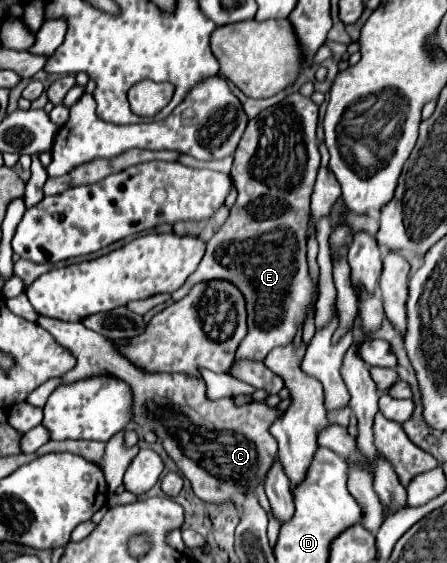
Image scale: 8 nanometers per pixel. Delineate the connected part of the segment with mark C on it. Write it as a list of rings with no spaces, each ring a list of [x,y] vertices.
[[[38,318],[42,328],[46,328],[64,348],[68,348],[78,364],[60,380],[48,380],[38,386],[30,396],[28,404],[44,406],[52,388],[56,384],[68,384],[72,380],[82,380],[96,372],[112,372],[130,384],[134,392],[134,420],[152,428],[162,440],[166,452],[190,480],[194,494],[208,504],[236,502],[248,490],[264,482],[268,470],[276,462],[276,442],[272,440],[270,426],[284,414],[264,402],[250,402],[236,406],[232,398],[210,400],[206,396],[206,382],[190,374],[168,374],[168,372],[144,372],[136,368],[122,352],[118,352],[116,342],[88,330],[82,322],[62,322],[52,318]]]

